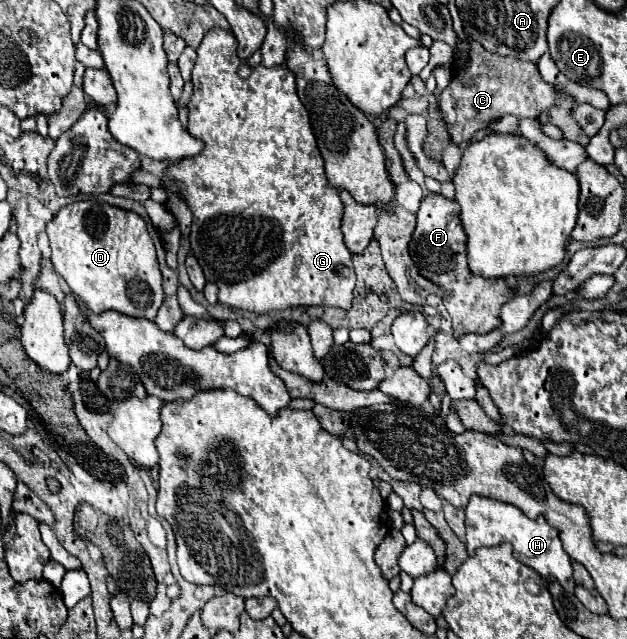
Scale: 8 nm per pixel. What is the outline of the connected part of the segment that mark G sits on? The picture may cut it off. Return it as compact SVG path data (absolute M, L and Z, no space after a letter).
M212 28L204 34L202 44L198 46L198 60L192 70L192 84L194 84L194 94L188 106L188 132L196 136L200 142L204 142L204 148L200 154L174 162L164 170L164 180L170 180L176 188L178 194L186 200L188 208L194 214L192 230L190 230L190 246L192 254L198 258L198 264L204 270L204 276L208 282L218 286L218 302L236 310L248 310L254 314L266 314L274 310L288 310L288 308L298 308L298 306L332 306L332 308L342 308L348 310L354 298L354 286L356 286L356 274L352 268L352 252L346 248L342 240L342 230L340 230L340 220L342 220L342 202L338 196L338 190L332 188L326 180L324 172L324 160L320 156L320 150L316 146L316 138L310 128L310 118L296 94L296 76L292 78L292 72L284 66L258 66L250 68L248 78L240 76L240 66L242 60L236 54L238 40L234 38L232 32Z

